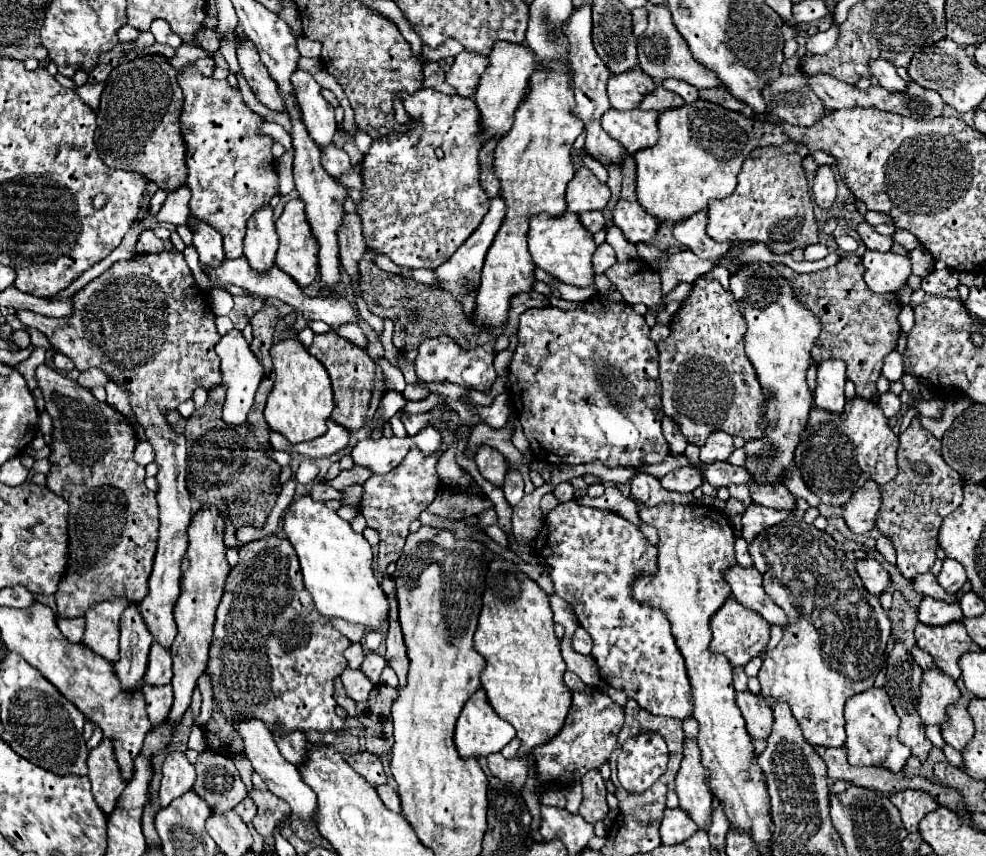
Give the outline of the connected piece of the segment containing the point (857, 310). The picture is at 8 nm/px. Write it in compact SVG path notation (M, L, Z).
M857 255L843 257L835 267L827 267L815 273L795 273L783 263L773 263L775 269L783 271L783 277L795 291L795 297L805 305L813 315L819 317L823 329L815 343L815 365L821 365L827 359L841 357L847 365L847 379L855 383L857 395L863 399L871 399L877 391L875 381L881 375L883 359L897 345L897 337L901 333L897 315L901 311L899 299L889 293L873 293L867 289L863 281L863 263Z

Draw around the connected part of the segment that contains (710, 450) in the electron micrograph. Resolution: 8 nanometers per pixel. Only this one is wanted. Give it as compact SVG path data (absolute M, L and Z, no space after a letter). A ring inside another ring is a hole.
M711 433L707 437L705 445L701 447L701 461L713 463L713 461L727 461L727 457L733 453L733 441L727 433Z

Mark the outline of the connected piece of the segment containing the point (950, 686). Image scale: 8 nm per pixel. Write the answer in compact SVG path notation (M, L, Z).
M927 669L921 681L921 697L919 697L919 715L925 725L945 725L947 709L959 701L961 691L955 679L947 677L939 669Z

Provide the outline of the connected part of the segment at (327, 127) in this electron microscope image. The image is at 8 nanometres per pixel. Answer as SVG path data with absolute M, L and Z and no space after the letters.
M301 71L293 75L291 83L295 85L297 101L303 111L303 121L307 125L307 131L319 145L331 145L335 133L339 131L339 125L335 121L333 107L321 97L319 83L307 73Z

